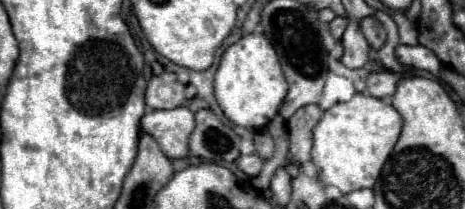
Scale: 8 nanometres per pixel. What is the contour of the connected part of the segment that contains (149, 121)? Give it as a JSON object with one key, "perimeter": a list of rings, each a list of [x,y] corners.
{"perimeter":[[[186,106],[174,110],[152,110],[142,116],[142,132],[150,134],[160,150],[170,158],[186,158],[190,154],[188,140],[194,130],[194,114]]]}

